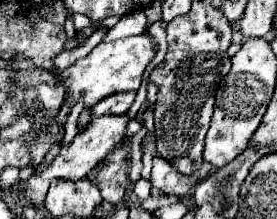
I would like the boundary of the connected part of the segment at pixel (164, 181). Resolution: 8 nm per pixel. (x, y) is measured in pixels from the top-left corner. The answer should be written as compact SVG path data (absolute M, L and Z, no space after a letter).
M154 156L154 168L152 168L152 186L166 192L166 194L176 194L176 196L186 196L190 194L190 190L204 180L204 176L212 170L212 166L208 162L202 164L202 168L198 172L194 172L194 176L180 176L180 172L176 172L176 168L172 168L172 164L168 164L166 160L160 160L158 156Z

